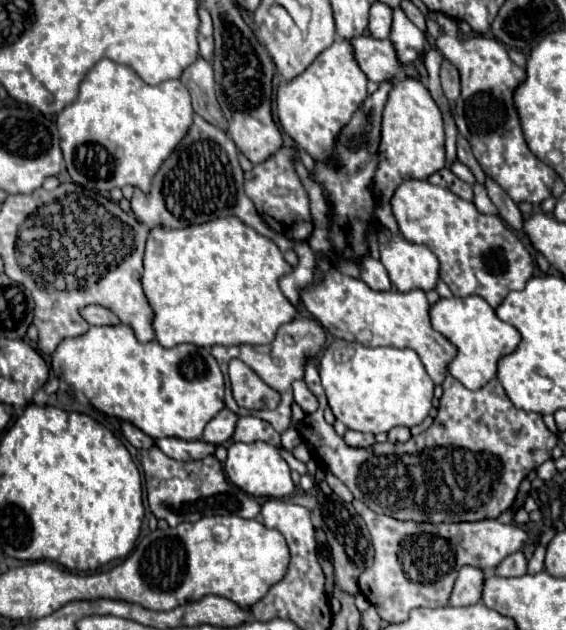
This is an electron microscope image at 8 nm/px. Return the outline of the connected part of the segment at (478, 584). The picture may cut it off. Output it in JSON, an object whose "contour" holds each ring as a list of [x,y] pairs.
{"contour":[[[464,565],[458,571],[458,581],[454,583],[450,605],[466,607],[466,605],[478,603],[482,599],[484,579],[486,579],[486,573],[482,569],[472,567],[472,565]]]}

